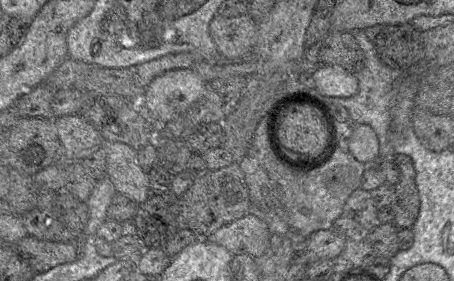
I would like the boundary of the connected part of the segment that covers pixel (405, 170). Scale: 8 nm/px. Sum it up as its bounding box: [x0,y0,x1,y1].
[393,154,420,229]

